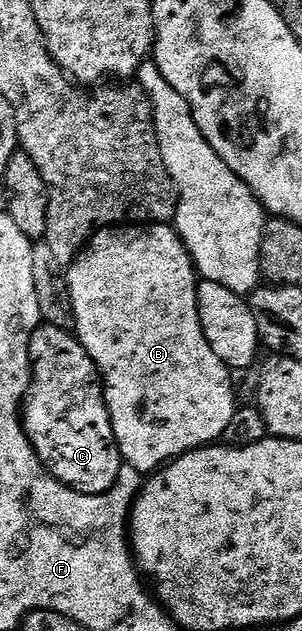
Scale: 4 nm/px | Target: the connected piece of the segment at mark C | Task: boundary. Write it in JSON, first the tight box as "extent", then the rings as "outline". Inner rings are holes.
{"extent":[24,325,124,495],"outline":[[[39,325],[32,333],[30,365],[32,378],[30,394],[24,404],[24,426],[27,437],[34,445],[34,452],[38,454],[38,460],[54,478],[72,489],[83,491],[85,495],[102,495],[112,489],[114,482],[120,477],[124,460],[114,439],[110,410],[106,404],[98,367],[78,340],[77,334],[65,327]]]}

